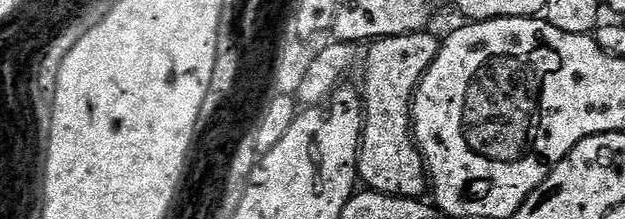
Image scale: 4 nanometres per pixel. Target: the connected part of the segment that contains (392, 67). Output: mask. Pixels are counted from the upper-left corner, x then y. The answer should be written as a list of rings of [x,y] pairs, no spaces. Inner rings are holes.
[[[430,30],[414,31],[408,35],[388,35],[386,39],[376,39],[366,48],[367,56],[363,59],[363,87],[361,86],[361,98],[363,100],[363,141],[359,152],[359,179],[364,188],[376,191],[382,195],[394,195],[396,199],[417,199],[422,200],[429,191],[429,176],[427,174],[427,165],[423,162],[423,154],[419,151],[419,144],[415,142],[413,128],[411,125],[411,104],[415,102],[415,90],[419,83],[425,77],[429,65],[437,57],[441,46],[440,36],[430,35]]]

